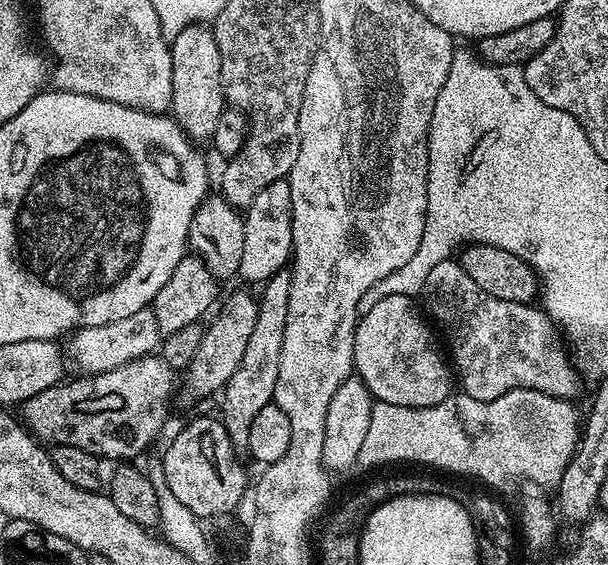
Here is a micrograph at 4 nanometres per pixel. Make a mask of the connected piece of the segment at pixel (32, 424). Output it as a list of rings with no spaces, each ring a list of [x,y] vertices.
[[[158,355],[139,357],[119,369],[81,375],[77,381],[68,380],[33,395],[33,399],[24,401],[21,406],[21,421],[40,442],[48,446],[68,445],[81,447],[81,451],[91,454],[96,459],[103,457],[121,457],[117,459],[135,459],[138,453],[146,451],[154,443],[155,436],[163,429],[163,420],[167,417],[167,404],[173,401],[176,392],[176,370],[166,365]]]

